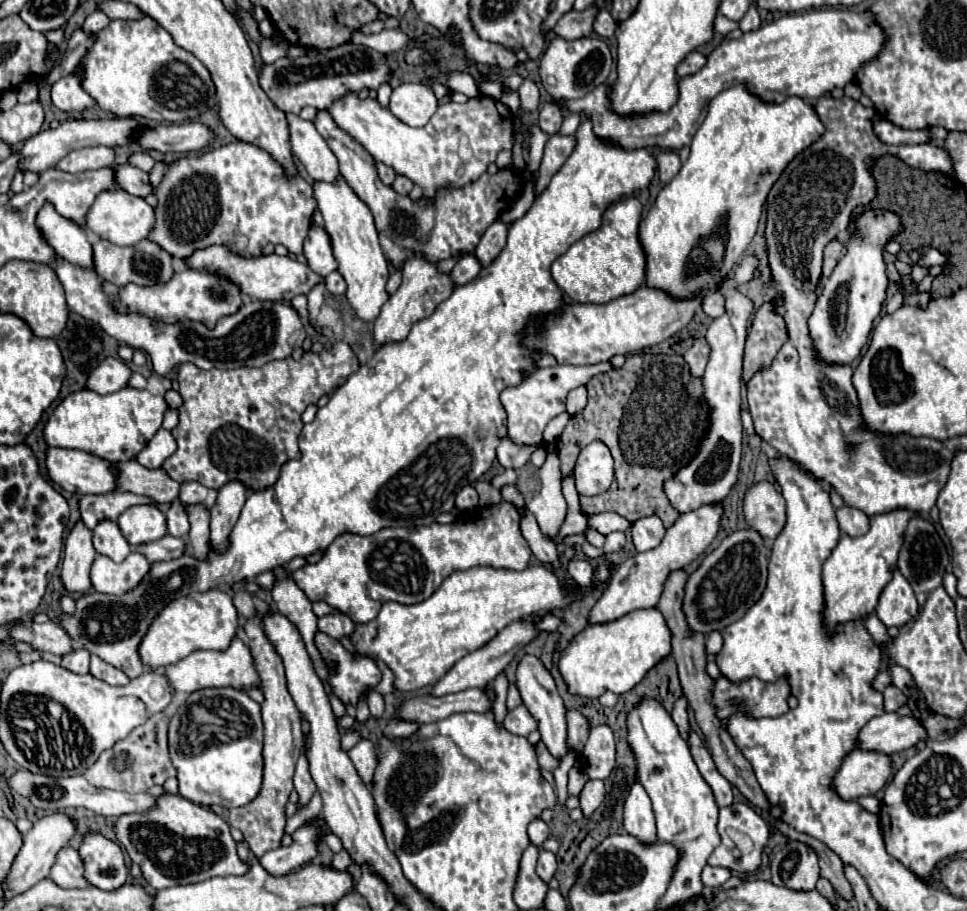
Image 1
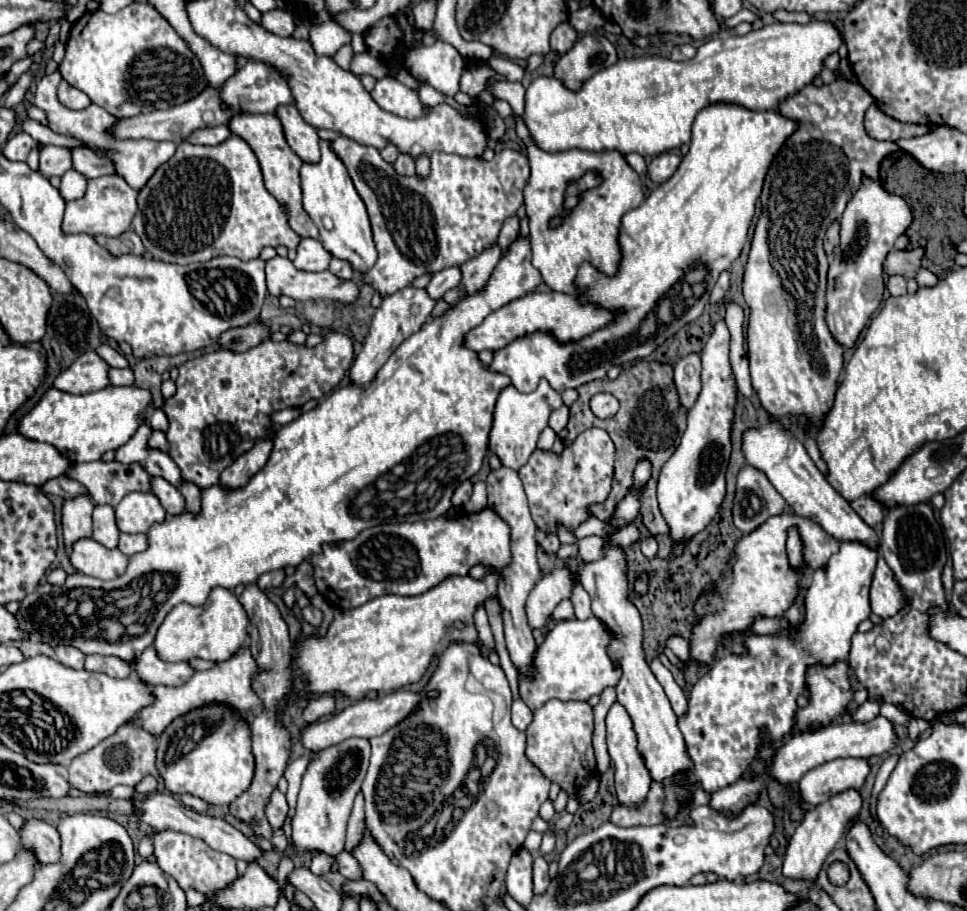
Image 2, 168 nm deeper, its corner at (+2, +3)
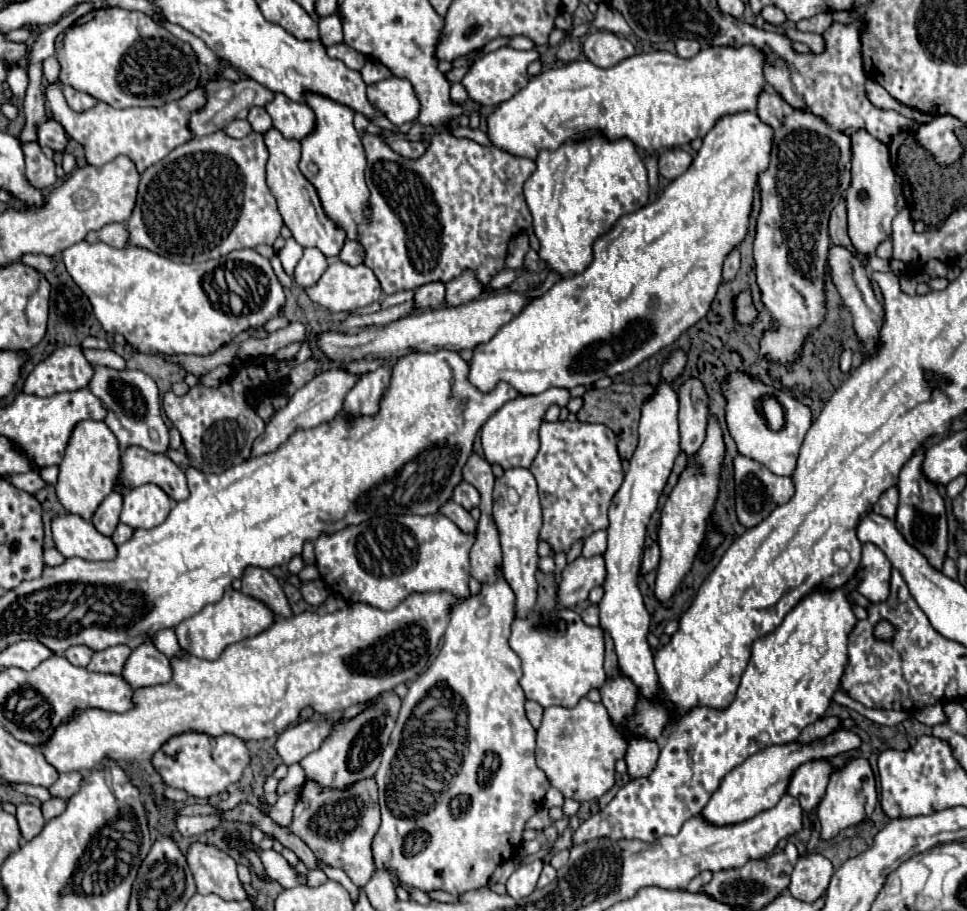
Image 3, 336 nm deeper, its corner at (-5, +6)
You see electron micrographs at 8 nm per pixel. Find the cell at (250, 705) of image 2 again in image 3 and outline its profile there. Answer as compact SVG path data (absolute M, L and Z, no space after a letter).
M413 593L409 595L405 601L401 601L395 609L391 611L381 611L381 609L375 609L371 605L365 605L365 603L349 603L347 607L339 609L339 611L333 611L333 613L319 613L319 611L303 611L295 617L287 617L287 619L277 619L267 631L263 631L261 635L257 637L249 637L245 641L239 641L235 645L229 645L219 659L215 661L205 661L205 659L199 659L187 651L181 649L181 655L179 657L171 657L169 663L171 663L171 671L173 671L173 677L169 683L161 683L161 685L153 685L153 687L143 687L143 689L133 689L133 707L125 713L109 713L109 711L103 711L103 709L97 709L97 707L87 707L87 709L77 709L73 713L73 717L61 725L55 727L53 735L37 745L37 749L43 753L45 761L49 765L53 765L57 769L57 773L71 773L71 771L91 771L107 761L115 761L115 763L126 763L138 766L145 781L150 782L152 788L155 785L163 783L161 777L155 773L153 765L151 765L151 759L154 753L171 737L175 735L181 735L181 733L189 733L189 731L195 731L195 733L205 733L209 737L219 737L223 733L231 733L235 737L239 737L241 741L261 741L261 739L271 739L275 737L277 733L281 733L283 729L287 729L289 725L293 725L297 719L299 719L299 711L303 707L313 707L313 711L317 713L333 713L333 711L345 711L347 707L351 705L359 705L359 703L365 703L365 701L371 701L373 697L385 693L385 691L391 691L395 689L399 683L407 683L407 681L413 681L421 669L425 669L425 663L427 659L431 657L431 653L437 649L439 645L439 639L441 635L445 633L445 627L449 623L449 613L451 613L451 607L457 605L457 599L449 593Z

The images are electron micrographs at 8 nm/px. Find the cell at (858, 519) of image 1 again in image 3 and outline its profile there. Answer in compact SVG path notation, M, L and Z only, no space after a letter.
M889 487L889 489L879 497L879 501L875 503L873 511L875 511L875 513L879 513L879 515L883 515L883 517L895 519L897 499L899 499L899 491L897 491L897 487Z

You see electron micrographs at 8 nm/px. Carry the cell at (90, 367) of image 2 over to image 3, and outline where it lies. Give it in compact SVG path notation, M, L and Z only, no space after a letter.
M61 347L35 365L23 383L23 393L49 397L61 391L77 391L87 387L89 375L93 375L93 367L83 357L81 349Z

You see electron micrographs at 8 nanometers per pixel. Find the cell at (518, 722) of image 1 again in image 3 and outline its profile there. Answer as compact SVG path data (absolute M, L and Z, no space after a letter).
M527 701L525 703L525 713L527 713L527 719L529 723L537 729L541 725L541 715L543 715L543 707L539 703L533 703L533 701Z

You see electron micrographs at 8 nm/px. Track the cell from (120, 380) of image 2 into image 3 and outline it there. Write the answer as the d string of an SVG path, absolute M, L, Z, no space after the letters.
M83 349L83 355L89 363L97 363L97 365L105 365L105 367L117 367L117 369L125 369L125 359L119 357L115 351L111 349Z

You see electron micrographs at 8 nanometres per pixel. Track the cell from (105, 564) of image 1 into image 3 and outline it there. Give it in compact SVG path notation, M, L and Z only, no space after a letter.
M73 513L53 517L51 535L63 557L109 561L113 555L117 555L117 549L109 537L101 535L89 521Z

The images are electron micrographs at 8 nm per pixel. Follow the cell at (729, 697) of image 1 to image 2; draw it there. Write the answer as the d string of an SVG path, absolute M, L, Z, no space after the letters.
M840 540L840 550L832 554L822 568L812 572L812 582L806 590L806 618L796 640L788 634L750 636L746 640L750 656L722 654L716 666L712 666L710 672L696 682L690 694L688 714L678 720L678 728L684 734L688 754L694 762L694 772L674 778L674 782L670 782L670 790L652 782L648 798L642 806L616 806L610 820L618 826L662 824L662 810L670 814L678 802L686 802L694 782L700 782L710 794L734 784L746 766L754 762L760 742L760 726L768 726L772 742L780 746L782 738L792 730L796 698L806 692L806 666L814 662L830 664L834 660L846 660L850 640L856 634L858 624L872 614L870 584L876 560L876 548L858 540Z

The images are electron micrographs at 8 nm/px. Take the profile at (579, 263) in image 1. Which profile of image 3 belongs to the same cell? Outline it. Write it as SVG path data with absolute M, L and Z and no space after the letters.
M599 129L567 139L555 151L539 153L535 163L537 169L525 183L525 199L541 241L539 255L563 277L577 275L593 261L593 239L609 231L621 215L647 203L647 167L631 139L607 139Z

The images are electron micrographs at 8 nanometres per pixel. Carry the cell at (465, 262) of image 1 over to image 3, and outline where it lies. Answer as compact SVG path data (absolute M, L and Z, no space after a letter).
M427 283L415 289L413 307L417 311L423 309L437 309L445 299L445 285L443 283Z

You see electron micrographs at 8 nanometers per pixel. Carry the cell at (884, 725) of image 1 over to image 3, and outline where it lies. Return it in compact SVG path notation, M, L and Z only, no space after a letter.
M837 731L837 733L831 733L825 739L817 739L817 741L809 743L809 745L801 745L801 743L793 741L793 743L787 743L787 745L765 747L759 753L751 755L743 765L735 767L731 773L725 775L719 789L711 795L709 803L701 809L699 815L711 825L743 823L745 819L751 819L753 815L773 807L773 803L777 803L777 799L781 799L781 795L785 795L787 785L789 785L789 775L801 763L811 761L811 759L831 757L831 755L845 753L845 751L853 751L853 749L859 747L859 743L861 743L861 739L855 733Z

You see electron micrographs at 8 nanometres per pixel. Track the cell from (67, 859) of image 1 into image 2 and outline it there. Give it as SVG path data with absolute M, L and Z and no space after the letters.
M26 820L20 832L22 846L32 848L40 864L54 864L60 858L60 834L54 826L42 820Z

